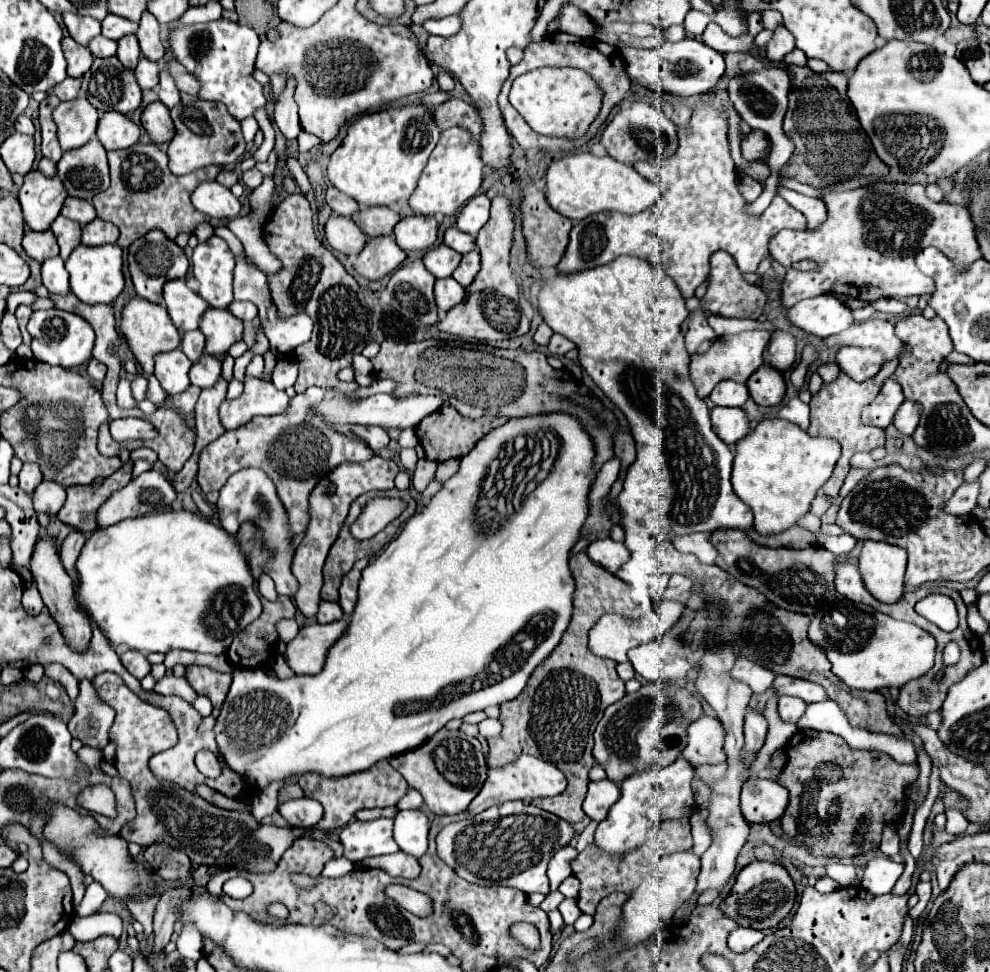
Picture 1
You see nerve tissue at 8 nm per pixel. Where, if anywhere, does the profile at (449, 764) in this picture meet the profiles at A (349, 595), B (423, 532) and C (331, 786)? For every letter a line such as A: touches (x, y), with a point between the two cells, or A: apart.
A: apart
B: touches (419, 745)
C: touches (398, 772)

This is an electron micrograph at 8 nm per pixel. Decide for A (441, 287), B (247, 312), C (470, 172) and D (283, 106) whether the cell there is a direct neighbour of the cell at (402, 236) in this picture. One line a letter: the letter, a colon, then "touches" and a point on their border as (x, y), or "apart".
A: apart
B: apart
C: touches (423, 215)
D: apart

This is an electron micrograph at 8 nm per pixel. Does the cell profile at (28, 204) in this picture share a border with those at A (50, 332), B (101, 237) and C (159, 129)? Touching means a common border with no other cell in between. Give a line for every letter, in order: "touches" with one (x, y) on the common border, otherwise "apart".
A: apart
B: apart
C: apart

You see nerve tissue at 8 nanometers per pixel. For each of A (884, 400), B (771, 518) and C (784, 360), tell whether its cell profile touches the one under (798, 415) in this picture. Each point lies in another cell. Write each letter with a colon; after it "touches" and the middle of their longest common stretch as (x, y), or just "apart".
A: apart
B: touches (791, 422)
C: apart

